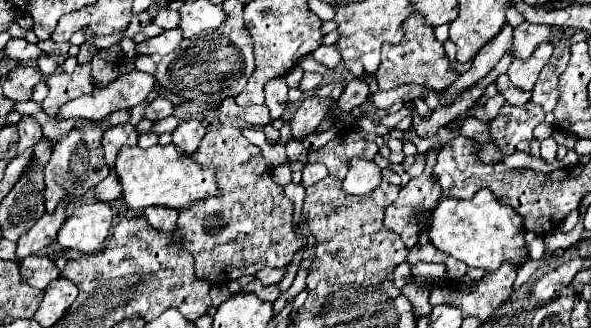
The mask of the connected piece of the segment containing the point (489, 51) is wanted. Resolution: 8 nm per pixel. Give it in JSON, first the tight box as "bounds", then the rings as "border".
{"bounds":[444,25,512,97],"border":[[[504,25],[502,29],[500,29],[500,33],[496,35],[496,39],[492,39],[492,43],[488,43],[488,45],[484,45],[478,53],[476,53],[476,57],[472,59],[472,67],[464,73],[464,75],[460,75],[454,83],[452,83],[452,87],[448,87],[446,91],[444,91],[444,95],[448,95],[448,97],[456,97],[460,91],[464,91],[464,89],[468,89],[468,87],[472,87],[476,81],[480,81],[488,71],[492,71],[494,69],[494,65],[500,61],[500,57],[508,51],[508,47],[512,45],[512,25]]]}

